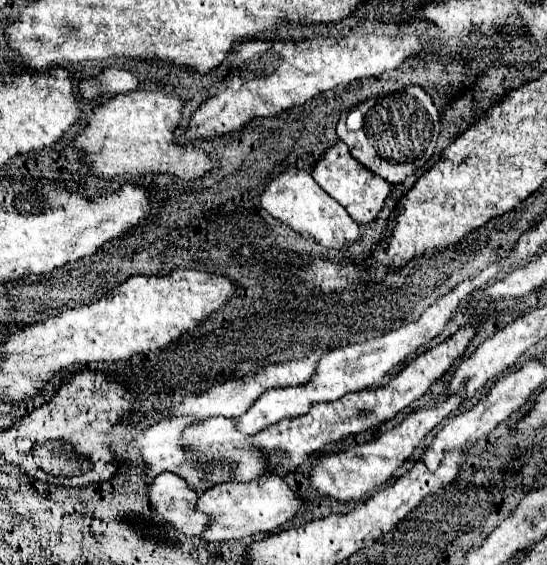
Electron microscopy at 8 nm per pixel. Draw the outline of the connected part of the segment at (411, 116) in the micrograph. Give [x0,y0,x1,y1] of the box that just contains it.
[336,87,440,185]

